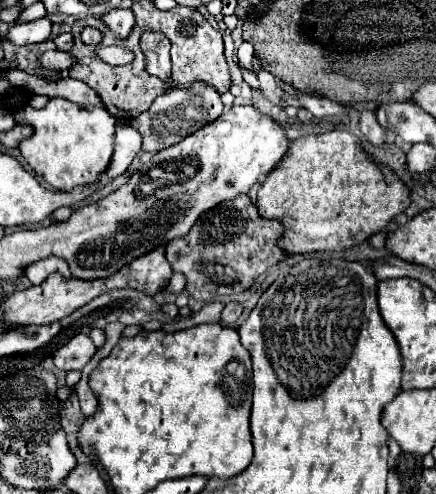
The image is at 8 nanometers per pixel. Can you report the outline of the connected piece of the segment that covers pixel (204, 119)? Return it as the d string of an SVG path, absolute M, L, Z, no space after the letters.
M192 84L188 88L168 88L162 96L158 96L150 110L140 114L130 122L142 134L142 150L144 152L158 152L164 148L174 146L182 138L194 134L202 126L214 122L222 114L222 100L220 94L210 84Z

